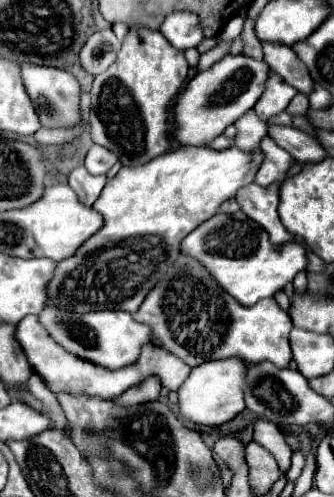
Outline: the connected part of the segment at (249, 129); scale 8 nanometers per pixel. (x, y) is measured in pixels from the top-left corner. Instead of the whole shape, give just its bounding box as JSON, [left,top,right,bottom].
[234,109,268,153]

